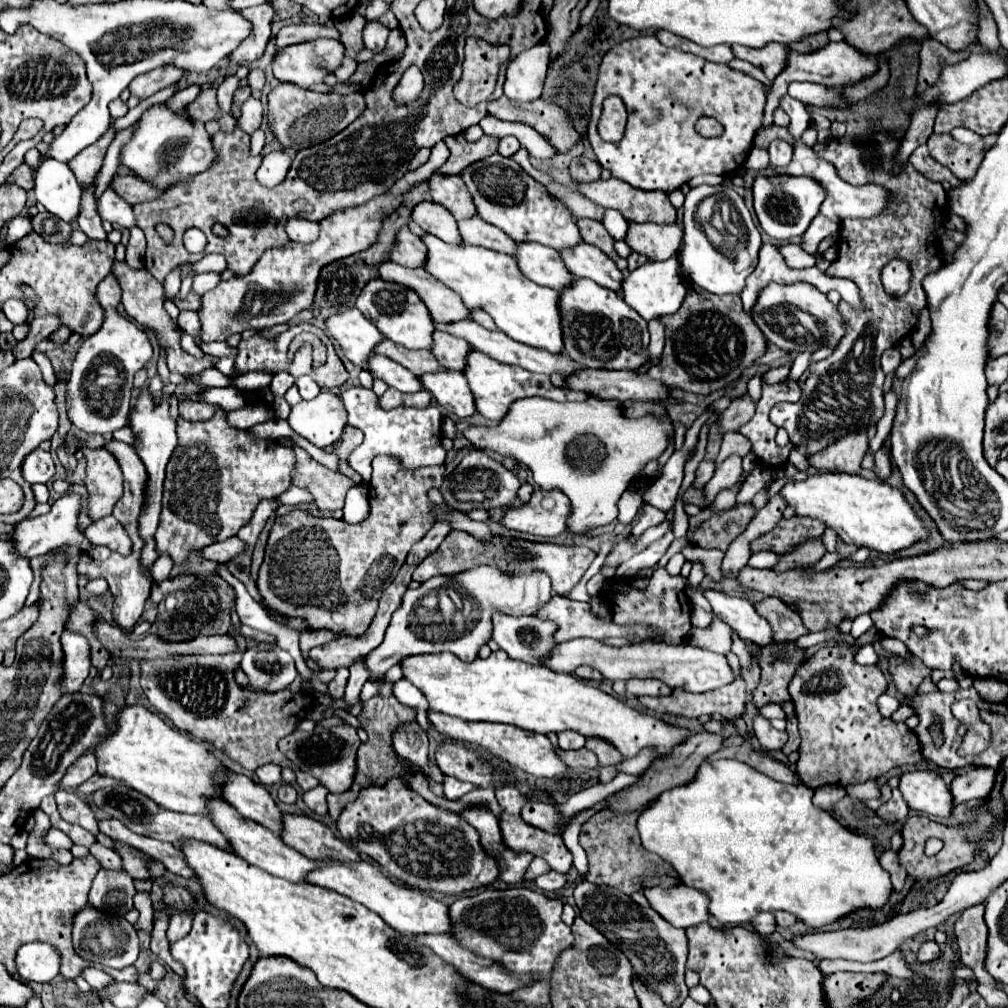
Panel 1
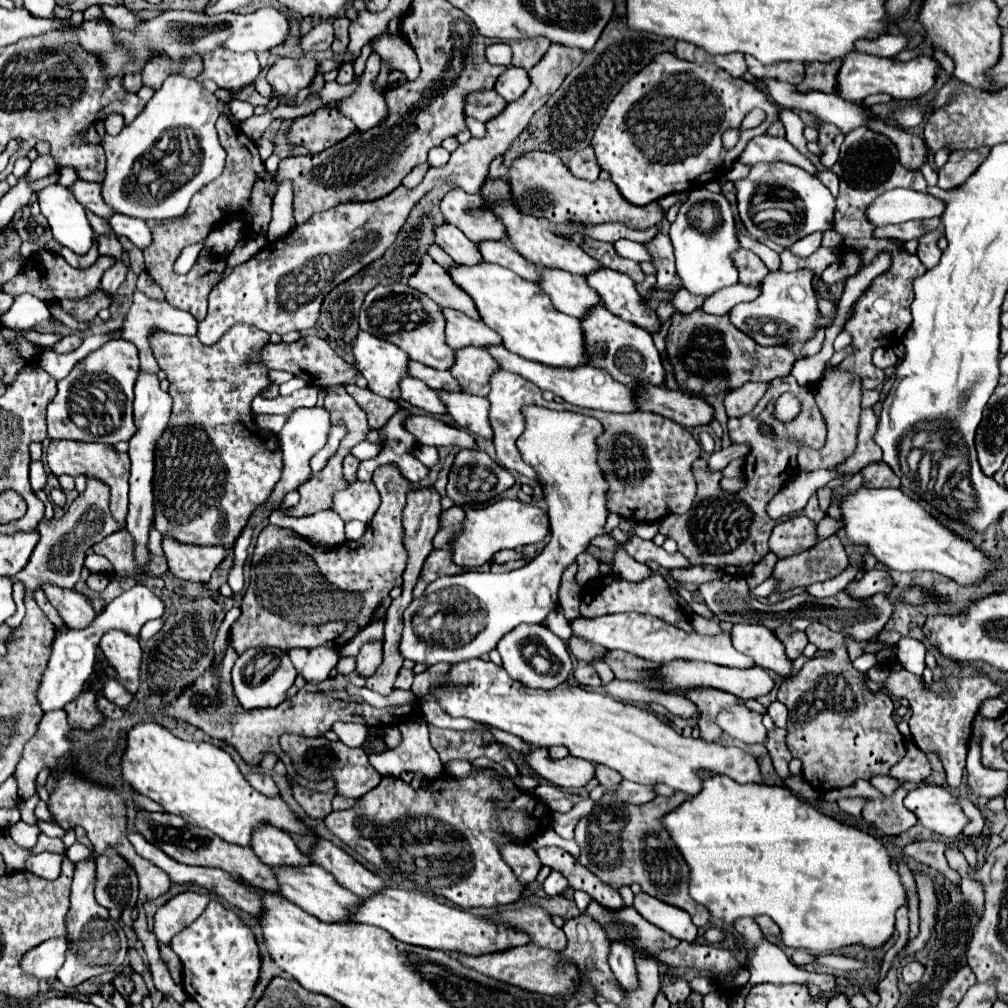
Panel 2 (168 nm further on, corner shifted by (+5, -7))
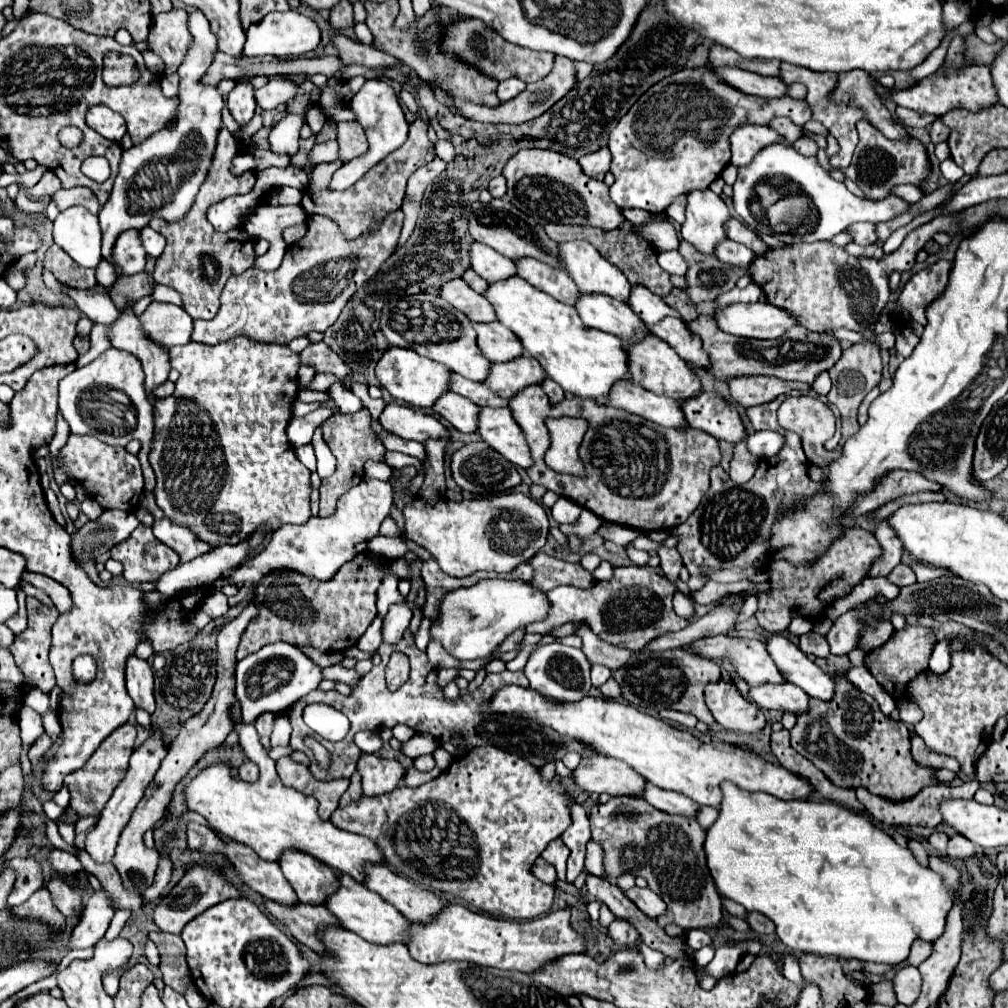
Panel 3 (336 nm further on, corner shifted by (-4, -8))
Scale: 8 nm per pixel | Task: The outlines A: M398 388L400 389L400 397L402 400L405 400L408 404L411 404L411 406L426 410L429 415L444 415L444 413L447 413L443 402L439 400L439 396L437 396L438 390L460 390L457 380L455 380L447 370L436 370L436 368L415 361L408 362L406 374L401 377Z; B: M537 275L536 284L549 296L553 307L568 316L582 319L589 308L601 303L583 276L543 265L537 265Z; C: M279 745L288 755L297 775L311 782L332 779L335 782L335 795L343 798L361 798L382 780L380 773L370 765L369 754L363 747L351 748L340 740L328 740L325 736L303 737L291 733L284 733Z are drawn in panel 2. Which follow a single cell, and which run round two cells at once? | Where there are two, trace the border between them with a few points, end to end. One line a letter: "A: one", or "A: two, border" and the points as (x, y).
A: two, border (406, 374), (420, 379), (436, 391)
B: one
C: one

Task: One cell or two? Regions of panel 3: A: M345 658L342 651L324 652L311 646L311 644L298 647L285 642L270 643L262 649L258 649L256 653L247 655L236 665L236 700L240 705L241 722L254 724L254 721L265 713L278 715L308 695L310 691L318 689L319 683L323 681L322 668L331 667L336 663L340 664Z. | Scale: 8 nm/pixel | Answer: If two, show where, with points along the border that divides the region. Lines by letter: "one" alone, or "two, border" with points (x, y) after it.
A: two, border (299, 647), (301, 651), (321, 668)

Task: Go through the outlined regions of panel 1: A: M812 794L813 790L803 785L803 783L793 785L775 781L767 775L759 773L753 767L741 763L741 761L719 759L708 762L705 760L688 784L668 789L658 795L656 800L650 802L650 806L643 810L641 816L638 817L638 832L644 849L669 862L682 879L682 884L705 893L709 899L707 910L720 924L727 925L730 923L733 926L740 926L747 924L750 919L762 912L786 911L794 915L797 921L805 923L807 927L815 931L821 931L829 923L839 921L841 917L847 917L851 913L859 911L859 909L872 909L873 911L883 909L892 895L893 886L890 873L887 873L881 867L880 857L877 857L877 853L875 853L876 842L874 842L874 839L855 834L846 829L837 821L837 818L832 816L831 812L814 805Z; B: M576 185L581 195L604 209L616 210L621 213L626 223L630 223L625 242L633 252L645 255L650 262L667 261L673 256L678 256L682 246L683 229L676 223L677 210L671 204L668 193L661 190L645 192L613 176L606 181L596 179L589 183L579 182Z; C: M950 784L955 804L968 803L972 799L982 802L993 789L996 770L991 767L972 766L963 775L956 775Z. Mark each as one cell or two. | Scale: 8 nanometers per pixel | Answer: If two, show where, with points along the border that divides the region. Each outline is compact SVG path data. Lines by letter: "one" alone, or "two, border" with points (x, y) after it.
A: one
B: two, border (630, 223), (647, 221), (659, 224), (675, 223)
C: one

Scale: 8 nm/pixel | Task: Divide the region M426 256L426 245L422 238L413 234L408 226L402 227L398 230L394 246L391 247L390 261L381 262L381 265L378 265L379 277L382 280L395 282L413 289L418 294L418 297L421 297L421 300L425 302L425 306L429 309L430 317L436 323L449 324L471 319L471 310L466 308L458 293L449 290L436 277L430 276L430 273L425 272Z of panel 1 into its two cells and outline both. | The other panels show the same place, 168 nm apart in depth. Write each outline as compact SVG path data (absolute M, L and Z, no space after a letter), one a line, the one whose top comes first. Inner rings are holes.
M408 226L398 230L397 240L390 250L390 260L409 269L424 269L427 250L421 237L413 234Z
M390 260L381 262L381 265L378 265L378 272L382 280L413 289L425 302L434 322L449 324L471 319L471 310L466 308L458 293L449 290L436 277L425 272L425 269L409 269Z

